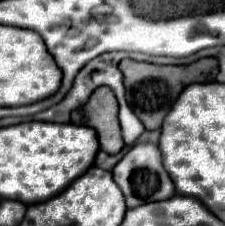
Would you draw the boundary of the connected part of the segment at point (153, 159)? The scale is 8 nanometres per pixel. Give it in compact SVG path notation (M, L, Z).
M139 142L139 144L131 146L129 152L113 168L113 180L121 188L125 200L127 200L127 208L135 208L135 206L141 206L147 202L167 200L167 198L175 196L175 186L161 164L161 152L159 152L157 144L151 144L151 142Z

